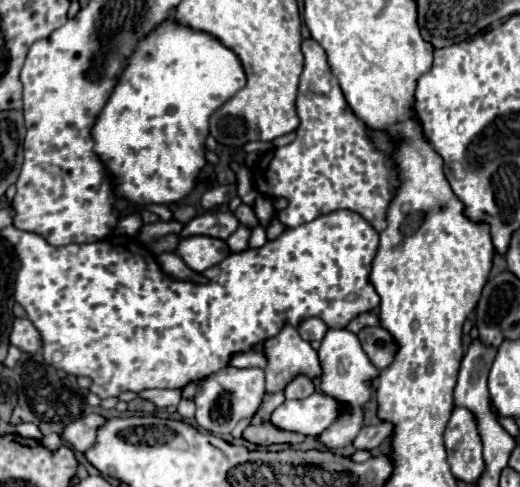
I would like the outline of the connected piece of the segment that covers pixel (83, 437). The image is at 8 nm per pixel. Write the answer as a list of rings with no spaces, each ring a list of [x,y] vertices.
[[[88,414],[88,416],[82,416],[74,422],[70,422],[64,432],[62,432],[62,438],[64,442],[72,448],[72,450],[78,450],[78,452],[84,452],[92,446],[92,442],[96,440],[96,428],[104,424],[104,418],[98,416],[98,414]]]

